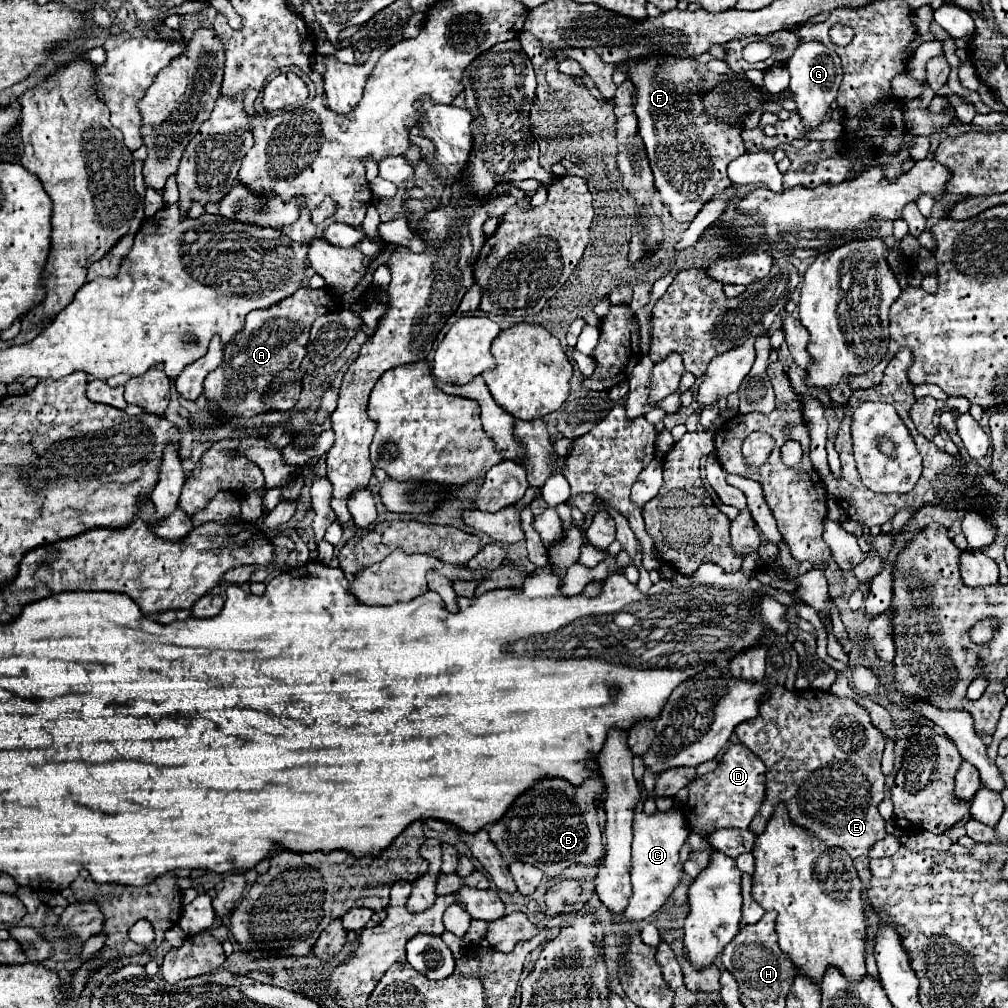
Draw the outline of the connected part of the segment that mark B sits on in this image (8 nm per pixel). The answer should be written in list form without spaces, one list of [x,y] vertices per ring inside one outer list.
[[[598,775],[588,777],[578,787],[572,787],[566,779],[558,777],[538,779],[534,787],[510,805],[500,821],[494,821],[488,827],[490,839],[506,861],[522,861],[538,867],[544,873],[544,881],[558,877],[560,871],[572,863],[600,863],[606,851],[596,817],[596,799],[602,793],[604,785]]]

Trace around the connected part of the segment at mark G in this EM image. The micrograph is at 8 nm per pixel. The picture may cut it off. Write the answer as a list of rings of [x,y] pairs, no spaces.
[[[802,41],[786,65],[790,69],[790,91],[794,93],[798,115],[802,117],[806,127],[820,125],[826,109],[836,99],[838,85],[842,81],[840,57],[830,51],[822,41]]]

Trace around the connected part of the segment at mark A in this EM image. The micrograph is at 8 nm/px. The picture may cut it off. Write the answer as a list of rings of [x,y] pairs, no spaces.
[[[300,287],[294,295],[278,301],[278,305],[270,305],[270,309],[256,309],[246,315],[244,329],[238,337],[226,345],[224,361],[214,371],[208,373],[204,381],[204,395],[210,405],[218,405],[230,417],[236,413],[248,413],[254,417],[264,413],[262,393],[268,389],[272,377],[280,369],[296,369],[306,355],[310,325],[318,315],[338,311],[340,303],[332,299],[328,289],[310,289]]]

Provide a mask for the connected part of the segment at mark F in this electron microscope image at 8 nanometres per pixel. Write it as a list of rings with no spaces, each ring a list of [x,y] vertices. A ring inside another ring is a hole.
[[[666,57],[666,59],[648,59],[640,61],[640,65],[630,67],[630,79],[636,85],[636,115],[638,115],[638,131],[644,141],[650,169],[654,173],[654,185],[662,197],[662,203],[668,207],[676,221],[692,221],[696,213],[708,203],[716,193],[724,191],[730,185],[726,175],[726,167],[732,159],[744,153],[742,145],[742,129],[728,127],[722,121],[716,121],[702,113],[702,91],[698,89],[700,77],[696,73],[696,65],[692,59]]]

